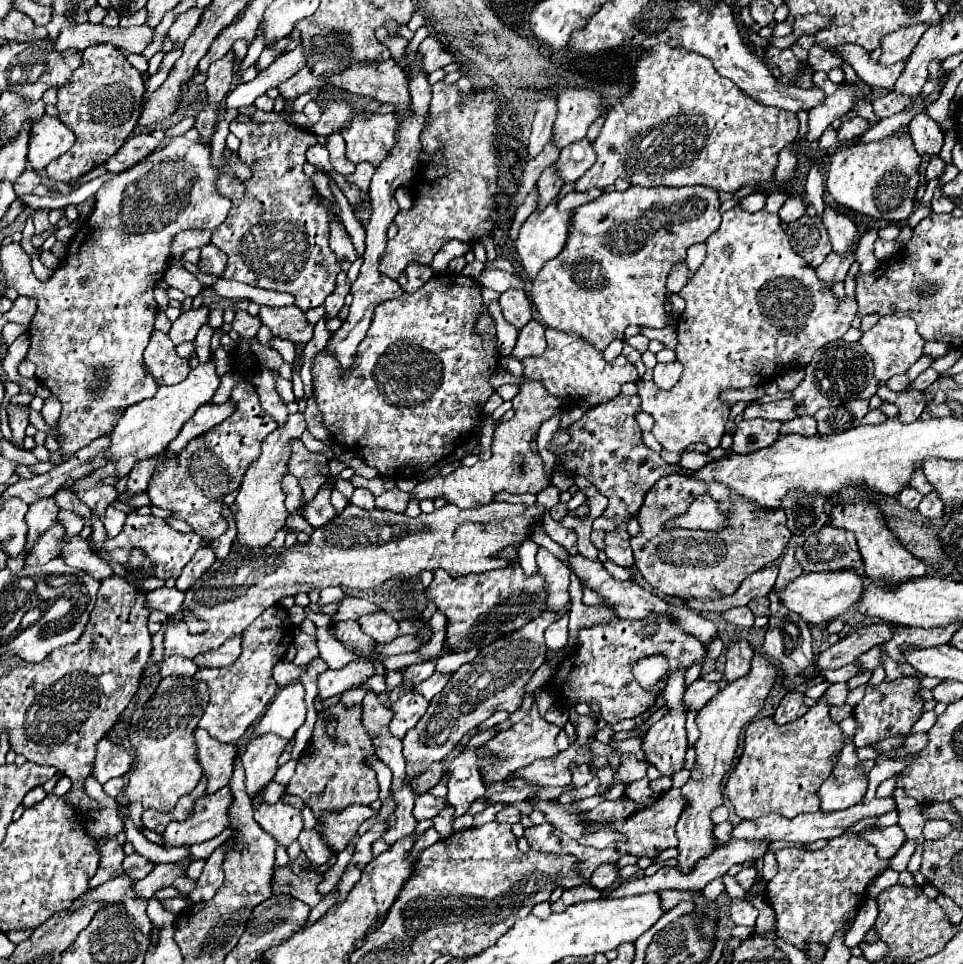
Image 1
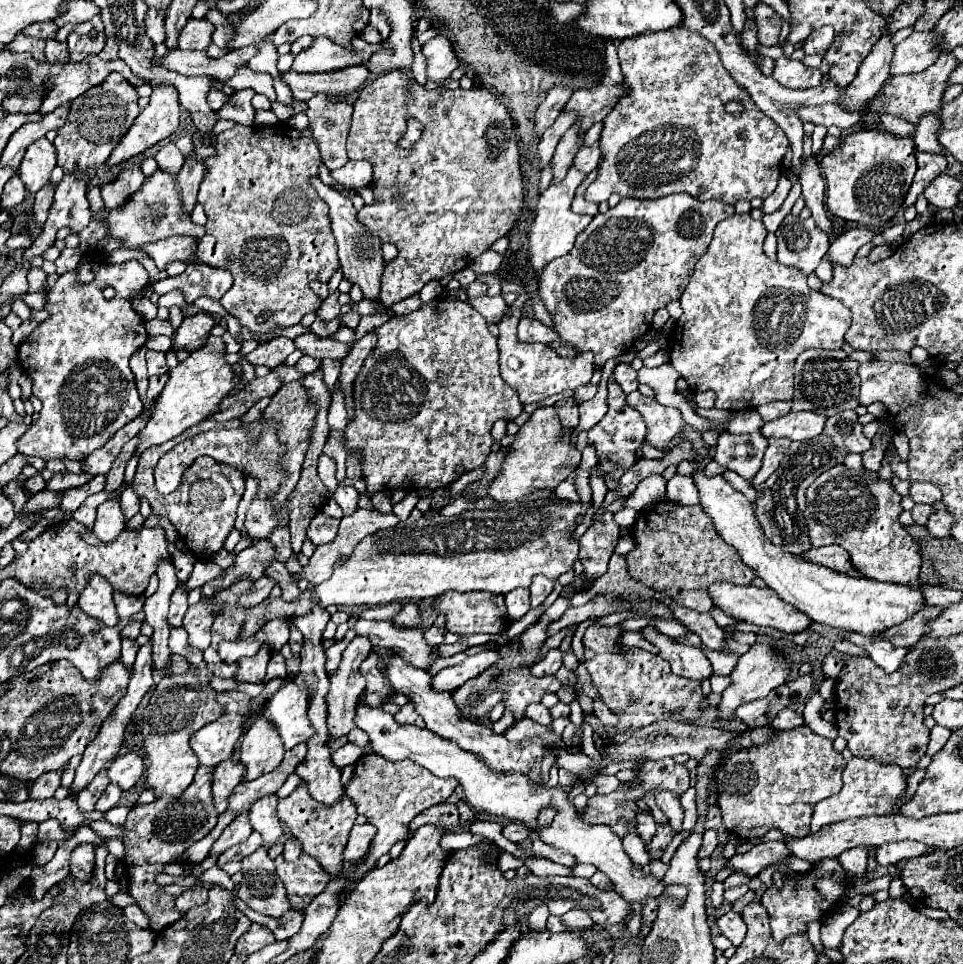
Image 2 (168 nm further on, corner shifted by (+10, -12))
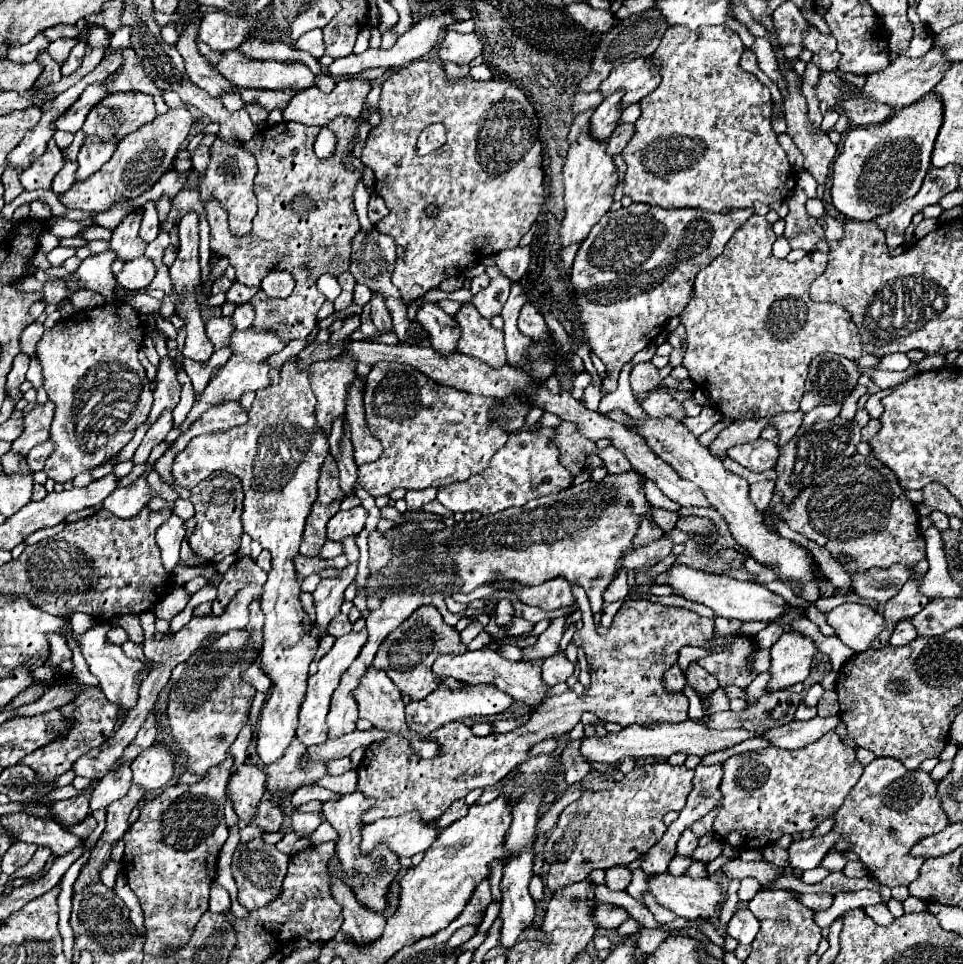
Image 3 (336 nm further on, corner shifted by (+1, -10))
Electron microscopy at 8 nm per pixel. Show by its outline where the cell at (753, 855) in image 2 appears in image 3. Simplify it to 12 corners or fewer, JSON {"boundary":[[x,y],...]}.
{"boundary":[[828,832],[792,842],[790,866],[818,868],[844,836]]}

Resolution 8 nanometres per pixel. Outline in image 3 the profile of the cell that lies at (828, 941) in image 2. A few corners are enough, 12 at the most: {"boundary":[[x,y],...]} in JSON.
{"boundary":[[886,904],[868,906],[868,916],[882,926],[895,920]]}

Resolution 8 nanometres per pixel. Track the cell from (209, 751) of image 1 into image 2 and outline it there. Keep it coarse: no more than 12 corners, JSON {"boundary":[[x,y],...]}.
{"boundary":[[223,760],[213,770],[213,804],[227,810],[227,794],[239,784],[243,764]]}

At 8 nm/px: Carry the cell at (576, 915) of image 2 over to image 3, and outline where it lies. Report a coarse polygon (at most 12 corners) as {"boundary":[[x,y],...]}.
{"boundary":[[614,904],[594,910],[598,928],[616,930],[630,914]]}

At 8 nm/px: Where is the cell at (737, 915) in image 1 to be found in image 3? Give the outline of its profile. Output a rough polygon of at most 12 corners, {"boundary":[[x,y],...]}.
{"boundary":[[734,912],[726,932],[738,944],[752,944],[758,934],[756,916]]}

